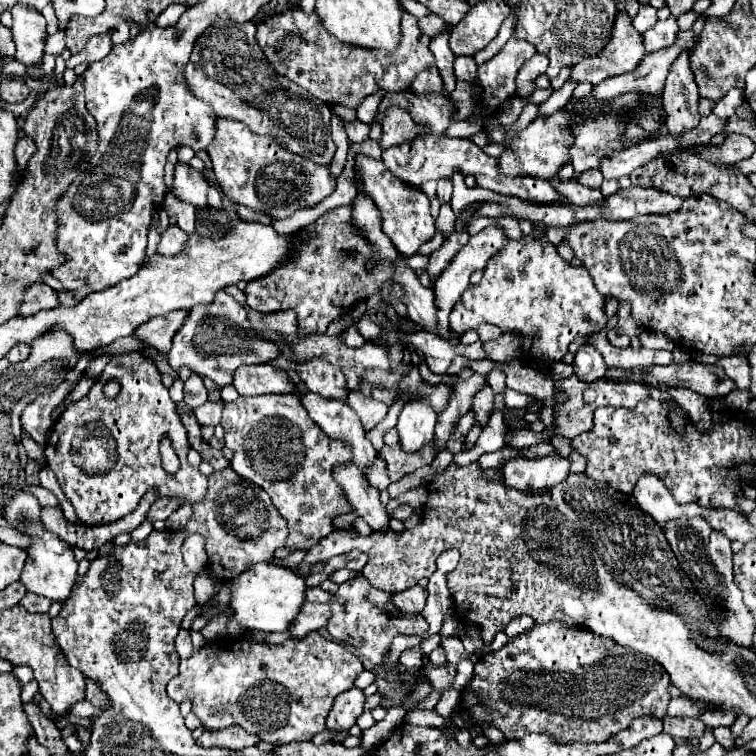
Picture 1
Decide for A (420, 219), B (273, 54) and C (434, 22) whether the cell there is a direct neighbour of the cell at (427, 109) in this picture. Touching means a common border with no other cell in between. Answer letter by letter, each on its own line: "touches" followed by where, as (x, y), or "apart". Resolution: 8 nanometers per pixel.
A: apart
B: touches (398, 91)
C: apart

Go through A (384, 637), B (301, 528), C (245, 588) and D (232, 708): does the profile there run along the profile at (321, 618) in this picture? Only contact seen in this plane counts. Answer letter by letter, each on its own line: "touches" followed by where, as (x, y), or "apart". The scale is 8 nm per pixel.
A: touches (329, 616)
B: apart
C: touches (295, 615)
D: touches (305, 636)

